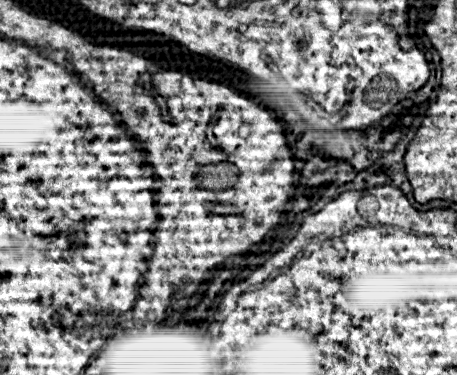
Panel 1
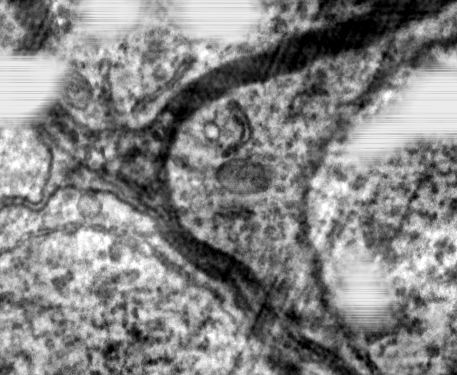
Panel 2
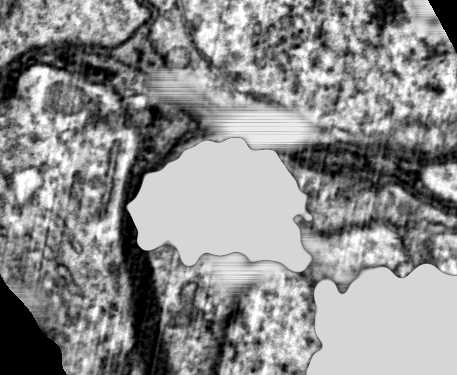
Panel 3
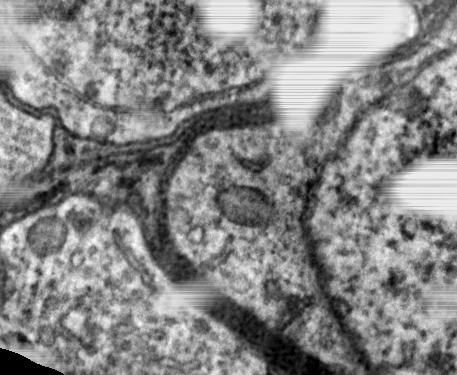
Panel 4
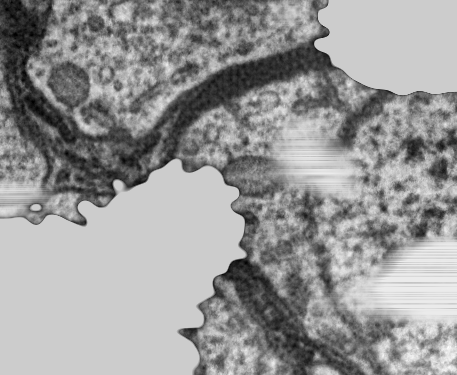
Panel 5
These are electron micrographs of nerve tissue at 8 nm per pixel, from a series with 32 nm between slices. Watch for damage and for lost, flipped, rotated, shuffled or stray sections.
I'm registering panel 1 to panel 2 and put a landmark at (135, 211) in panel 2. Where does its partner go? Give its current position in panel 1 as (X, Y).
(321, 211)

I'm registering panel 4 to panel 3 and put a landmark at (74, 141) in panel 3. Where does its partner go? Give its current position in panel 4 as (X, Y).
(84, 259)

